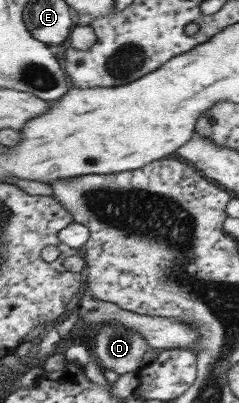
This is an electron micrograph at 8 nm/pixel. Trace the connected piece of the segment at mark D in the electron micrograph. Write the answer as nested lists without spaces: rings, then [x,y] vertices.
[[[119,322],[102,324],[95,338],[100,368],[109,368],[119,375],[141,368],[145,355],[152,350],[143,334]]]

